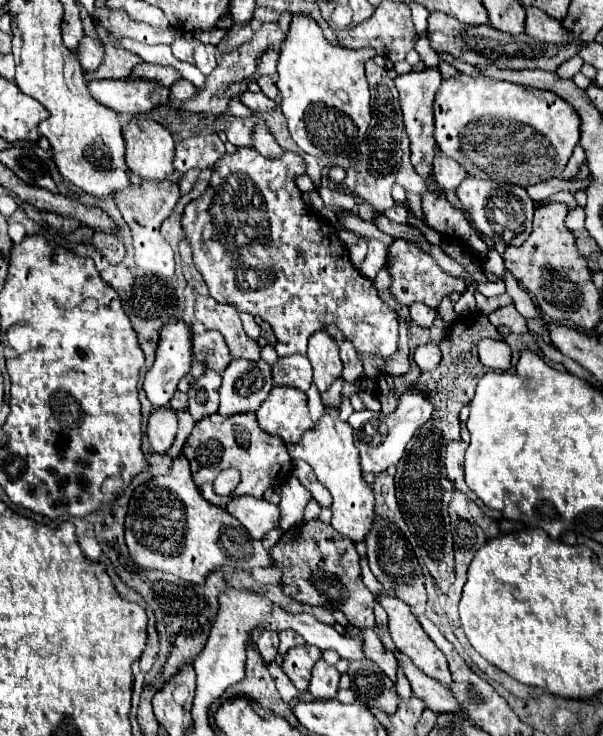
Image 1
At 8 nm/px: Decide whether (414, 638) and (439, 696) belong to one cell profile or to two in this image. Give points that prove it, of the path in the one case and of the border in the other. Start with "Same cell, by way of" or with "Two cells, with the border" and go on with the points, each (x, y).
Two cells, with the border (397, 650), (407, 655), (412, 660), (412, 663), (422, 670), (422, 673), (448, 685)

